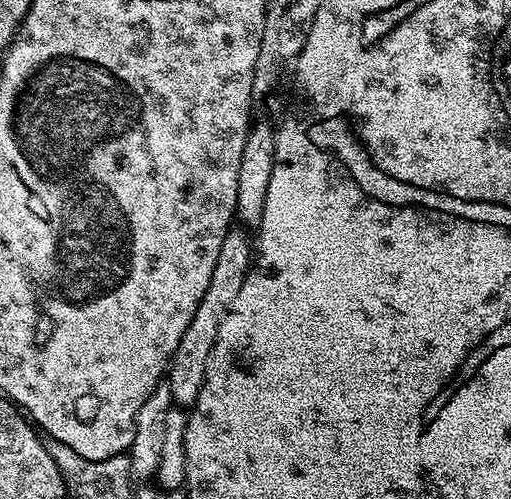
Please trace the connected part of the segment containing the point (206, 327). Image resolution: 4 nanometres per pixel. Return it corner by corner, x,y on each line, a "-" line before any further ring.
238,228
228,230
225,240
221,240
217,264
213,264
213,276
209,276
209,288
205,288
205,296
201,296
201,304
197,304
197,312
193,320
189,320
189,328
185,328
181,344
177,344
177,352
173,352
171,365
167,367
165,380
171,389
171,401
176,407
194,406
205,380
205,364
209,364
209,352
213,352
213,344
217,344
217,332
230,312
237,292
241,292
241,284
245,284
247,272
252,265
252,235
250,238
245,231

